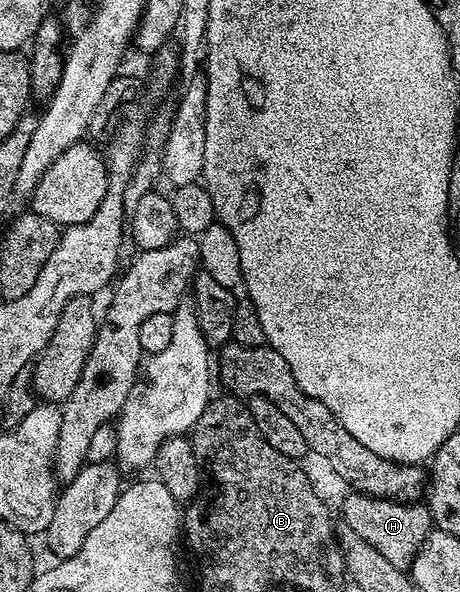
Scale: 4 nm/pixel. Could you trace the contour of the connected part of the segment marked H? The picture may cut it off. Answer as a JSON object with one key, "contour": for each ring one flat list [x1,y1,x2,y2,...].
{"contour":[[358,492,348,495,343,502,342,521,347,522,349,528,353,528,357,536,361,536,361,540,373,544,373,548,377,548,377,552,381,552,381,556,385,556,389,564,397,564,397,568,407,570,423,547,423,541,431,535,431,509,422,501,394,502,391,498,374,498]]}

